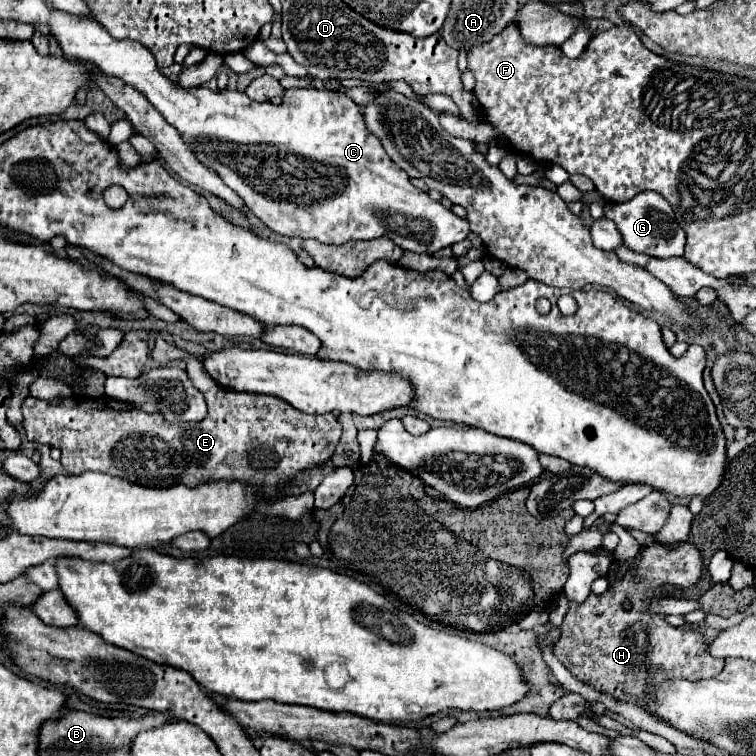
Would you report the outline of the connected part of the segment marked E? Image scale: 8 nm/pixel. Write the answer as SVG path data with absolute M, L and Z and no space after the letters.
M210 378L210 384L212 384L212 390L202 390L206 392L208 396L208 414L202 422L190 422L190 424L170 424L164 420L164 416L160 412L154 412L154 414L148 414L144 412L140 406L134 406L134 404L124 404L120 400L112 400L112 398L62 398L62 402L58 404L52 404L50 400L38 400L38 398L24 398L22 402L22 426L26 430L26 436L28 440L32 442L32 436L36 436L36 442L40 444L50 444L50 446L56 446L60 448L62 452L62 466L70 472L70 474L82 474L82 472L88 472L88 470L96 470L96 472L108 472L112 476L118 476L118 478L128 478L130 482L134 484L142 484L142 486L174 486L174 484L186 484L186 486L198 486L198 484L206 484L206 482L214 482L214 480L220 480L220 478L238 478L238 480L250 480L250 482L264 482L266 490L272 490L276 484L278 484L278 476L288 476L292 478L294 474L298 472L304 472L304 470L310 470L314 468L316 464L320 462L326 462L330 460L330 456L334 454L336 450L336 444L342 436L342 426L340 422L336 420L334 414L324 414L324 416L310 416L310 414L302 414L298 410L294 410L288 402L280 400L280 398L274 398L274 396L262 396L262 394L248 394L248 392L234 392L234 390L226 390L222 386L218 386L212 378Z

